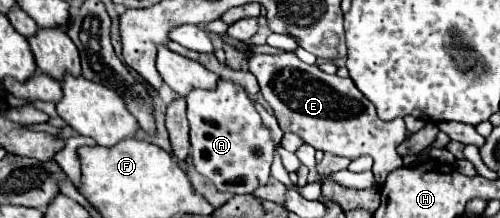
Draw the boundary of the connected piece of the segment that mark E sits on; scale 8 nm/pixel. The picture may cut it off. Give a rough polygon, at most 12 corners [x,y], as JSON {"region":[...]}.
{"region":[[294,53],[250,55],[284,133],[402,167],[404,119],[382,121],[354,81]]}

